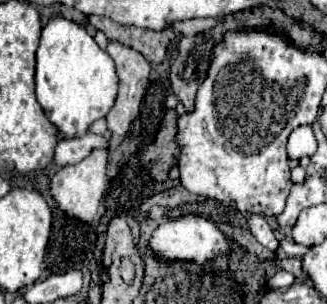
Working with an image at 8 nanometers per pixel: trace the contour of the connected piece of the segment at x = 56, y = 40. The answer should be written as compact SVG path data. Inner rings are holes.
M51 16L41 30L37 48L35 92L47 118L61 130L61 138L83 136L91 122L105 118L115 102L115 62L95 44L93 36L83 26L63 16Z

